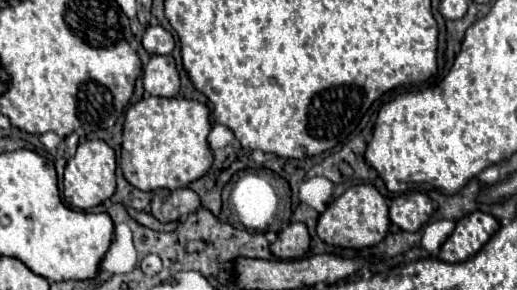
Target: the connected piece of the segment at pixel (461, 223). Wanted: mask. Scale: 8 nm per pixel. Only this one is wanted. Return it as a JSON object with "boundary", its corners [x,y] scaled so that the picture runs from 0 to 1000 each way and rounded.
{"boundary":[[[919,724],[880,766],[880,793],[853,841],[849,890],[857,903],[896,903],[923,876],[934,841],[965,793],[965,759],[942,731]]]}

